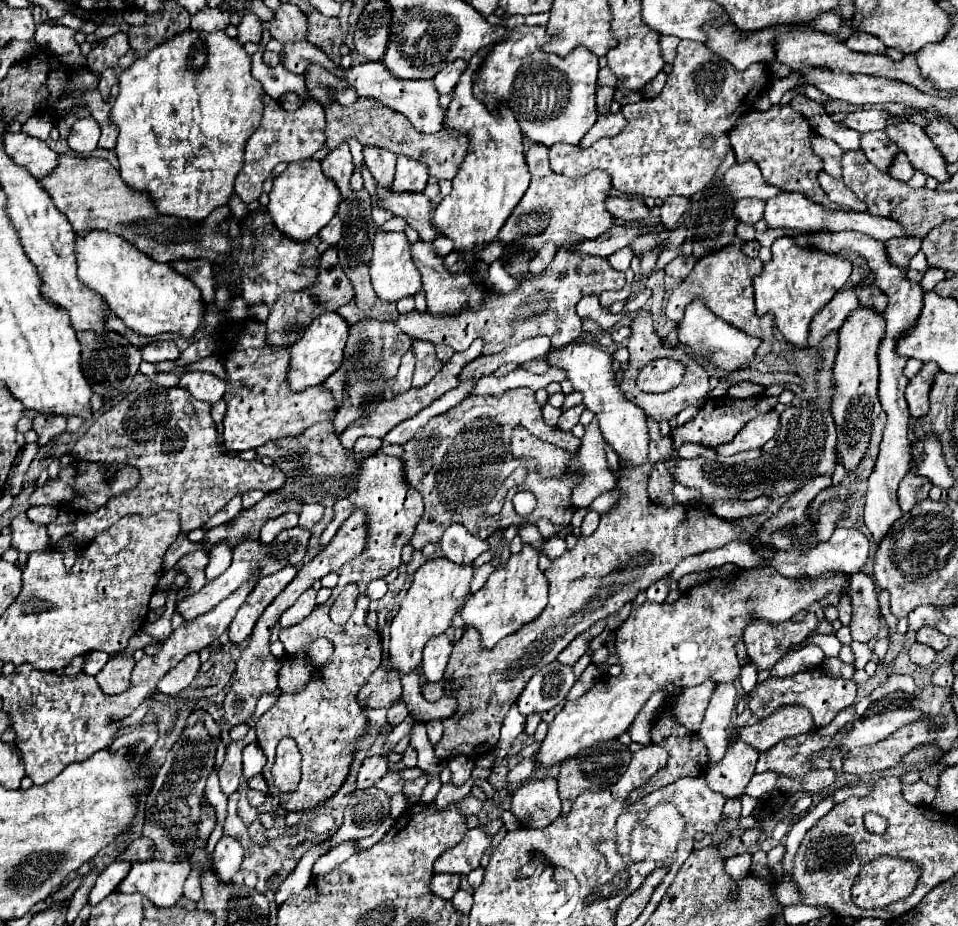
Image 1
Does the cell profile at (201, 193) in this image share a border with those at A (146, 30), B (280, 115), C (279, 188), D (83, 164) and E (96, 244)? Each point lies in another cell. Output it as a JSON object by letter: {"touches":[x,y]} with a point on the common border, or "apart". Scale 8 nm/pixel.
{"A":{"touches":[161,43]},"B":{"touches":[247,141]},"C":"apart","D":{"touches":[157,209]},"E":"apart"}

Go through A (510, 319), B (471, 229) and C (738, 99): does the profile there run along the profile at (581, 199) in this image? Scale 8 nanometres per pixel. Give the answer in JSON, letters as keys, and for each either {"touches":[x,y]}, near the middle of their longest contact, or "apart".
{"A":{"touches":[566,240]},"B":{"touches":[519,199]},"C":{"touches":[580,176]}}

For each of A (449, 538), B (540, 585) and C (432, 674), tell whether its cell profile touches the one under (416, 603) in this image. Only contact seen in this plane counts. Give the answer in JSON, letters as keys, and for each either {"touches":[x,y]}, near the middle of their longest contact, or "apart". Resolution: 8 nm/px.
{"A":{"touches":[456,562]},"B":{"touches":[464,602]},"C":{"touches":[425,645]}}

